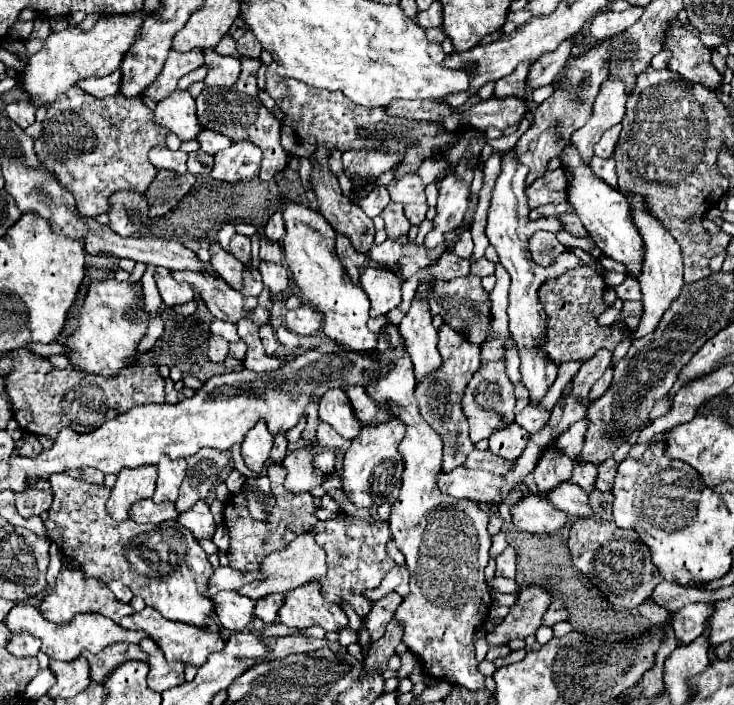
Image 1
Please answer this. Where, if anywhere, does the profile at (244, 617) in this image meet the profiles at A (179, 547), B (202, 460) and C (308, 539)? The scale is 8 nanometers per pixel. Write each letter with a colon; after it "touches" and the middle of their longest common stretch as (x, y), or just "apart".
A: touches (215, 605)
B: apart
C: touches (246, 595)

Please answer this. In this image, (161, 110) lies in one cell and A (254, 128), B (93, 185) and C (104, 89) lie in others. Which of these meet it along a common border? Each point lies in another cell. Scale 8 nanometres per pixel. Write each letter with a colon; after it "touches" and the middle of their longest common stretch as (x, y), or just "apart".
A: touches (196, 114)
B: touches (159, 123)
C: apart

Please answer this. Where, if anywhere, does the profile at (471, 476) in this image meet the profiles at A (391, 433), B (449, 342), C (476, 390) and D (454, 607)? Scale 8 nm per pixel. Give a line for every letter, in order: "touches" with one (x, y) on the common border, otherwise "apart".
A: apart
B: touches (452, 469)
C: apart
D: touches (451, 494)

